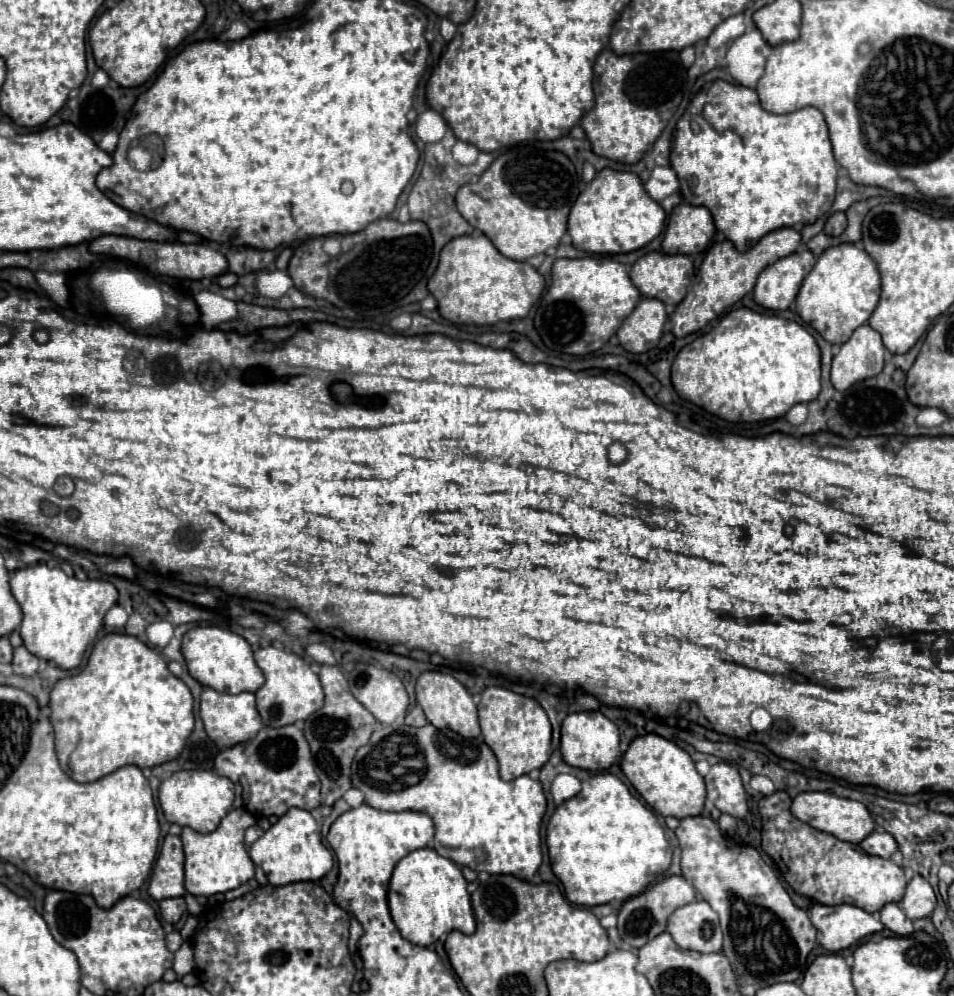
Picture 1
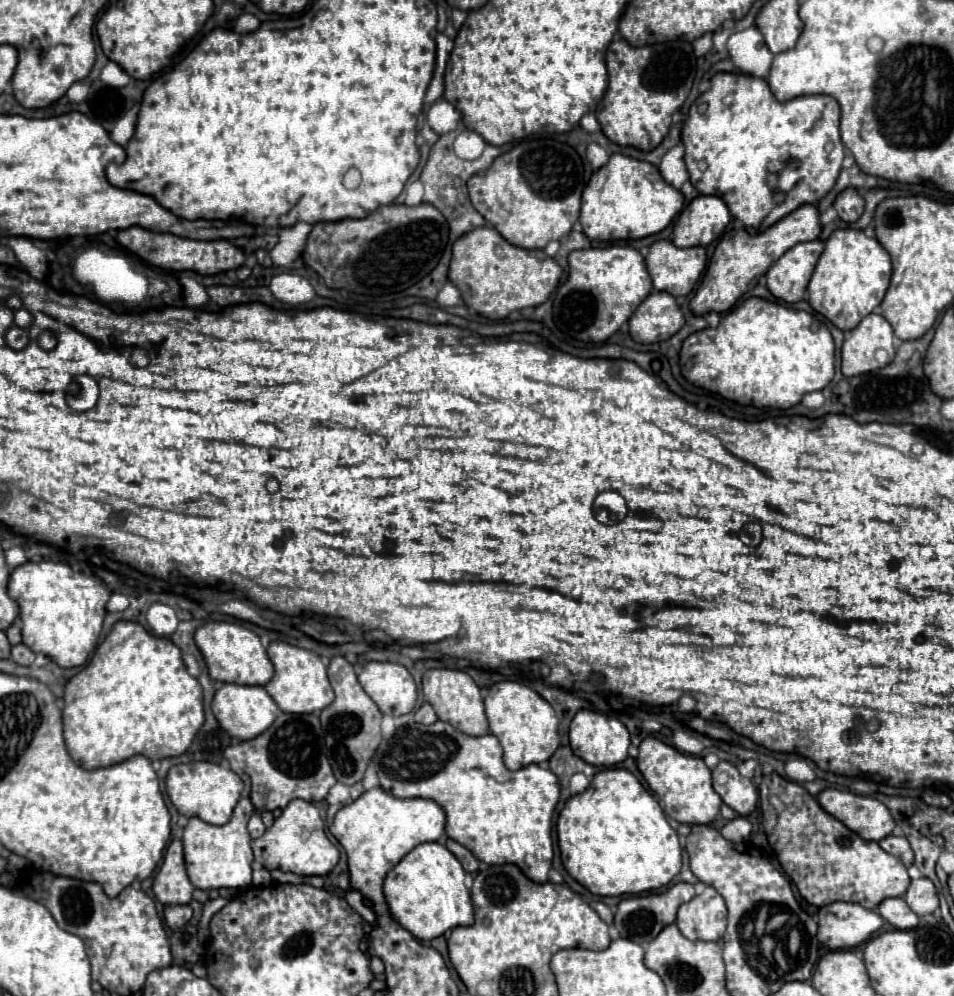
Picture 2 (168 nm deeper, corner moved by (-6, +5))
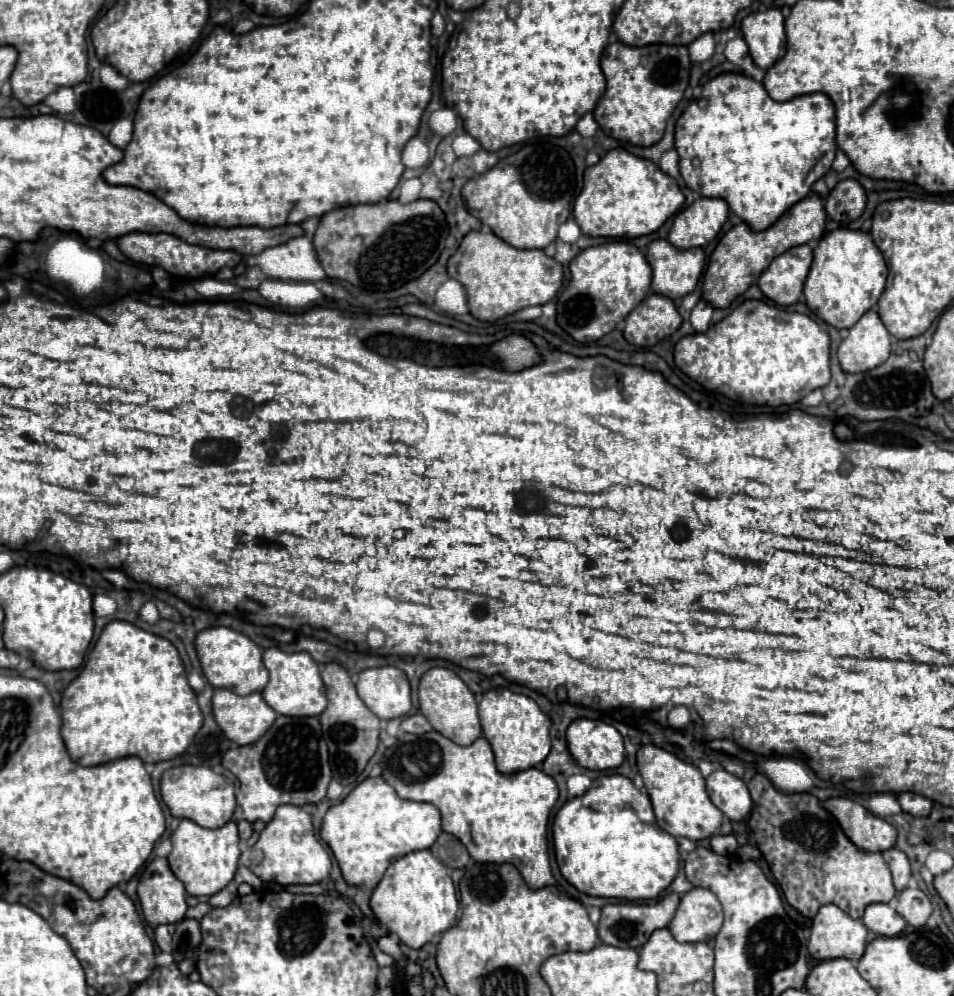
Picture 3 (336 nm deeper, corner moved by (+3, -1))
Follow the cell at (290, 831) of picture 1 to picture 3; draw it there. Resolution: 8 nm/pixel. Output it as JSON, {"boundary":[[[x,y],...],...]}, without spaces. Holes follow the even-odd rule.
{"boundary":[[[278,806],[274,818],[260,832],[260,838],[254,846],[244,848],[240,856],[240,864],[250,868],[264,882],[278,884],[318,884],[330,874],[330,856],[324,846],[318,842],[310,814],[306,814],[300,806]]]}

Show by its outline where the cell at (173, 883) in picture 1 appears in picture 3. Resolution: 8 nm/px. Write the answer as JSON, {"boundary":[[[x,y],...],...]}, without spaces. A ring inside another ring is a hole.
{"boundary":[[[154,858],[142,872],[138,898],[150,926],[176,924],[186,914],[186,890],[172,874],[166,858]]]}

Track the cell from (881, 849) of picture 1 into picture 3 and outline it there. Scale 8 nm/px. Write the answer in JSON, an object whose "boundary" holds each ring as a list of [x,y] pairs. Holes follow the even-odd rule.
{"boundary":[[[890,848],[890,850],[884,850],[882,852],[886,864],[890,866],[890,872],[894,876],[894,886],[896,890],[904,890],[906,888],[906,882],[910,878],[910,862],[906,858],[906,854],[898,848]]]}

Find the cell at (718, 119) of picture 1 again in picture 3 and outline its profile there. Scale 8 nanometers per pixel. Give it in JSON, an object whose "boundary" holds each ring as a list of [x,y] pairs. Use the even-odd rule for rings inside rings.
{"boundary":[[[734,72],[706,82],[702,98],[694,100],[676,122],[676,150],[686,186],[700,196],[726,200],[728,208],[754,232],[770,228],[784,210],[810,194],[816,180],[828,174],[836,156],[834,136],[834,106],[826,94],[806,94],[786,102],[774,102],[760,82]]]}

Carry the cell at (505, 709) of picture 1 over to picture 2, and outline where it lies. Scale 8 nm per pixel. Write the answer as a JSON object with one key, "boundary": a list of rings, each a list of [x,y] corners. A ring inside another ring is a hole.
{"boundary":[[[510,680],[493,684],[485,696],[485,712],[489,725],[487,734],[497,736],[501,742],[505,766],[509,770],[519,770],[523,766],[549,760],[561,742],[559,718],[555,710],[526,684]]]}

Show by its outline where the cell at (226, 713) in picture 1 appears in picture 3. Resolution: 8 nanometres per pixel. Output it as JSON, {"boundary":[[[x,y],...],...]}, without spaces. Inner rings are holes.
{"boundary":[[[214,690],[212,714],[224,736],[238,746],[256,742],[276,720],[276,712],[262,700],[260,692],[238,696],[230,690]]]}

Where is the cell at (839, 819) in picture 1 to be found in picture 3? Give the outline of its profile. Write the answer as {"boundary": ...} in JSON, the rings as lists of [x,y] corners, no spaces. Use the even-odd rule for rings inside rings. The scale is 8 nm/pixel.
{"boundary":[[[830,798],[822,802],[838,820],[844,834],[860,848],[870,852],[884,852],[894,846],[896,830],[886,820],[874,816],[862,804],[850,798]]]}

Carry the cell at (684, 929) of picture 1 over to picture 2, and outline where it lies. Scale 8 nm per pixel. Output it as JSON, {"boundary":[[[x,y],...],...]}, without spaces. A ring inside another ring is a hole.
{"boundary":[[[707,886],[691,902],[685,902],[677,912],[677,928],[689,940],[717,942],[727,926],[727,906],[721,894]]]}

